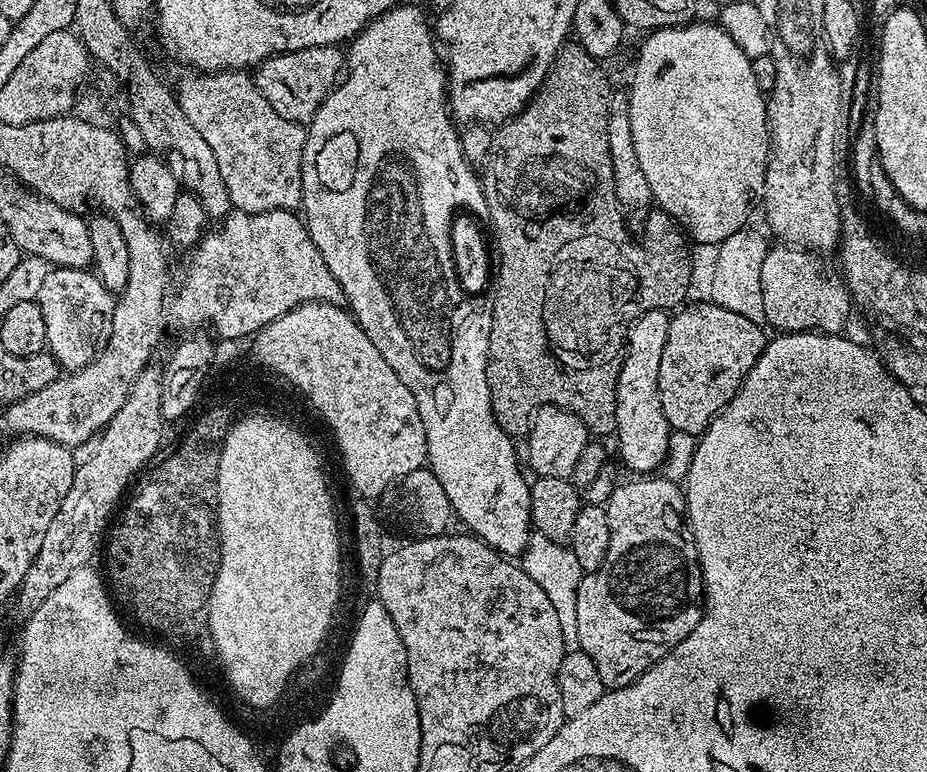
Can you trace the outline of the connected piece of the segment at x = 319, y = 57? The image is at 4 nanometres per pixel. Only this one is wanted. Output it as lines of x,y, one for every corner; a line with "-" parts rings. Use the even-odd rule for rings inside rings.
314,46
306,50
280,52
269,60
263,60
255,69
254,79
262,98
295,124
308,125
314,118
318,106
336,87
346,68
346,56
336,46

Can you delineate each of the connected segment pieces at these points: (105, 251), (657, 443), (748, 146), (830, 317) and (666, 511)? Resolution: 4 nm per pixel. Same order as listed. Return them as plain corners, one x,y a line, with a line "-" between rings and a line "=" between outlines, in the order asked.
93,219
87,221
90,242
93,243
94,269
53,267
46,274
46,282
42,282
40,299
42,319
46,322
46,348
56,359
57,365
65,373
76,372
84,368
106,346
112,321
113,294
124,291
126,278
130,278
130,250
126,250
126,238
122,238
122,230
117,227
112,232
102,234
=
663,308
642,314
629,327
624,361
620,363
620,377
616,387
616,431
614,441
620,447
620,456
632,474
652,474
664,463
668,452
670,429
666,414
662,414
662,402
658,398
658,366
662,366
662,350
666,350
670,316
=
693,22
679,28
657,28
652,36
640,48
640,57
636,60
636,73
632,76
632,92
628,96
628,113
630,114
630,130
634,134
634,150
638,150
638,166
642,166
642,174
646,174
646,182
652,191
653,201
659,211
672,217
673,221
693,241
700,244
720,245
720,243
745,227
749,223
748,215
752,212
752,203
757,203
758,197
764,190
766,166
768,165
768,105
765,93
758,90
758,82
754,82
752,61
736,42
726,34
717,23
700,24
=
800,246
769,247
762,265
763,308
766,309
767,327
777,333
786,332
823,332
825,336
839,336
848,324
848,315
854,312
852,296
848,286
835,271
831,272
823,264
819,255
=
632,478
629,484
617,483
614,494
610,494
607,502
608,517
610,518
610,550
606,554
606,562
597,572
589,572
582,579
578,586
578,642
580,651
586,653
590,658
594,658
594,666
598,666
598,674
602,678
605,689
625,688
633,684
640,675
654,662
661,660
698,622
704,613
704,579
700,577
700,565
696,559
696,542
692,539
692,533
686,519
686,492
675,480
665,480
663,478

